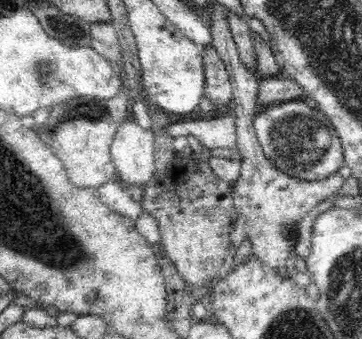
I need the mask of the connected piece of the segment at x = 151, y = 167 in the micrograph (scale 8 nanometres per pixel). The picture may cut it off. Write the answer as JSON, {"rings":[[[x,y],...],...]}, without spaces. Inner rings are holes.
{"rings":[[[132,114],[123,121],[110,144],[116,180],[127,187],[145,187],[155,173],[155,135],[151,129],[141,128]]]}

